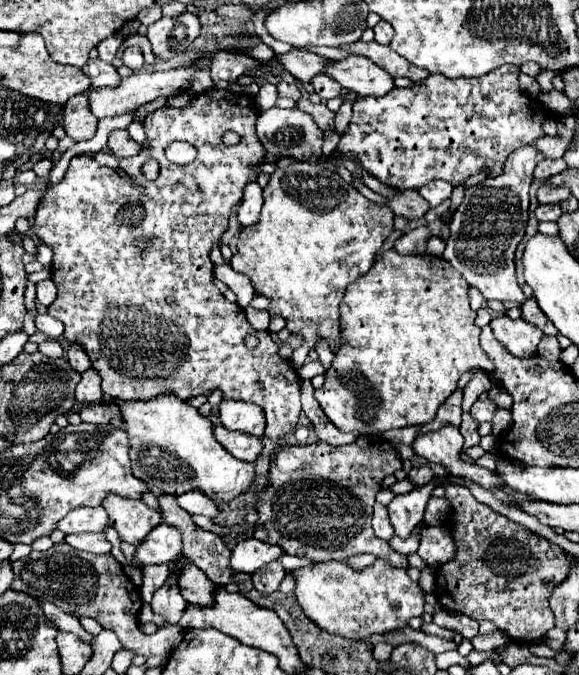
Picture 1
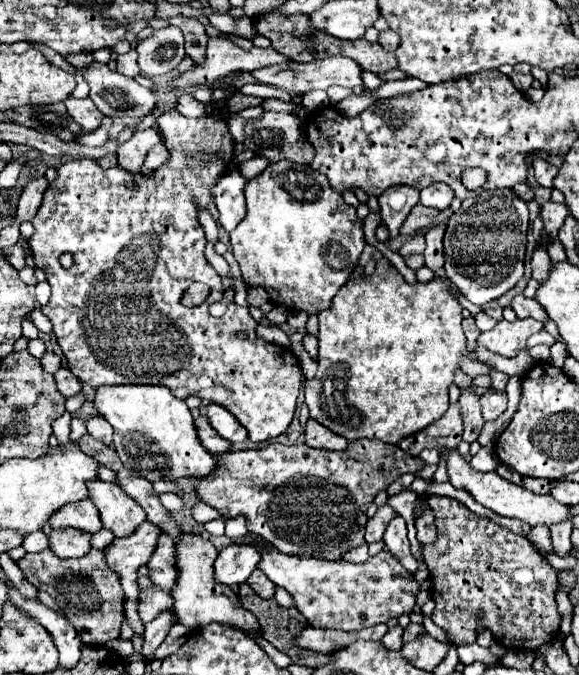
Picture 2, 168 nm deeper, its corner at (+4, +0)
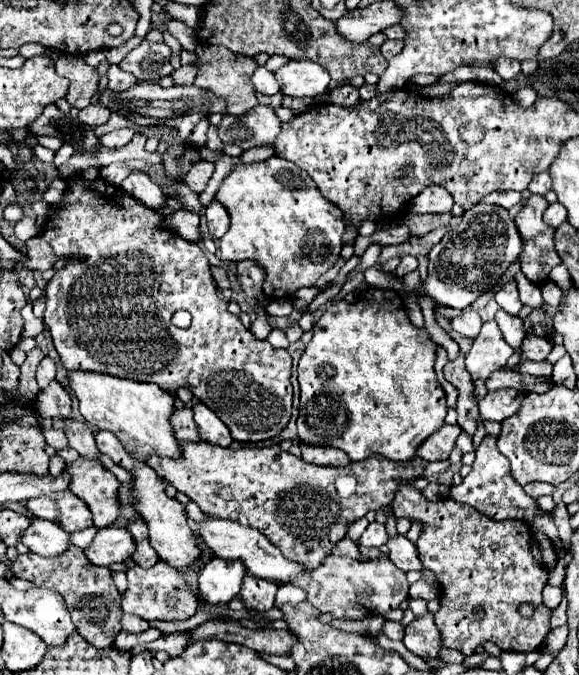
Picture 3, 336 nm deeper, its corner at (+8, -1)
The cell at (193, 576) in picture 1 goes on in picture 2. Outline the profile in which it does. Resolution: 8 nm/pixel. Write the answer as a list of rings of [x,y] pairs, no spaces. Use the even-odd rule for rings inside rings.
[[[167,534],[159,536],[159,544],[147,566],[149,566],[149,576],[155,586],[169,592],[175,588],[175,578],[179,574],[175,570],[175,544]]]

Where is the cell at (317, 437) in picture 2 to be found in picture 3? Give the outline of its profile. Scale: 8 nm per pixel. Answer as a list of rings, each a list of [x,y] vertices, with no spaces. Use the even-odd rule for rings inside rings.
[[[301,447],[301,457],[311,465],[325,465],[325,467],[345,467],[349,463],[347,455],[335,447]]]

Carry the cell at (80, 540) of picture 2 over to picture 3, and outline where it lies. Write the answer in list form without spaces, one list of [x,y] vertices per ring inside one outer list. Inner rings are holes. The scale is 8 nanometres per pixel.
[[[33,519],[27,531],[23,533],[21,543],[27,545],[33,553],[43,557],[59,555],[69,547],[69,533],[63,531],[57,523]]]

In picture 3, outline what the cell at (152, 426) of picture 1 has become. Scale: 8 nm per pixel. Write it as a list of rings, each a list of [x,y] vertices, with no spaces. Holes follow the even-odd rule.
[[[67,371],[69,387],[75,391],[81,415],[87,423],[97,429],[111,431],[127,447],[131,455],[145,461],[149,455],[157,453],[163,457],[179,457],[177,439],[169,423],[173,411],[173,395],[163,391],[155,383],[141,383],[131,379],[119,379],[113,375],[103,375],[95,371]]]

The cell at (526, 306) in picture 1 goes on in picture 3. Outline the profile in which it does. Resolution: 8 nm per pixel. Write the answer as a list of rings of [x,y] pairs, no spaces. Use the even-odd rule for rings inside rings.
[[[509,279],[507,283],[501,285],[501,289],[495,293],[495,301],[501,305],[501,309],[505,309],[509,315],[517,315],[519,309],[523,307],[519,301],[519,293],[517,293],[517,283],[515,279]]]

